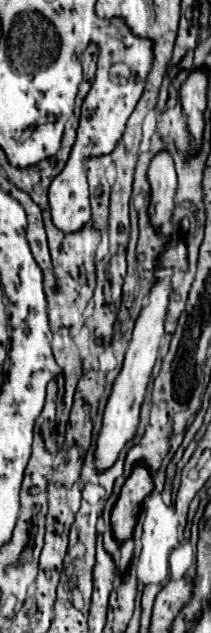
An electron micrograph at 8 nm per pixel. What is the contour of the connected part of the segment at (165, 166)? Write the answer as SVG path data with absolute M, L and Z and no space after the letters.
M169 152L157 154L149 164L149 184L151 184L151 204L149 204L149 220L155 230L161 230L165 222L171 222L173 216L173 200L177 188L177 176L173 158Z

